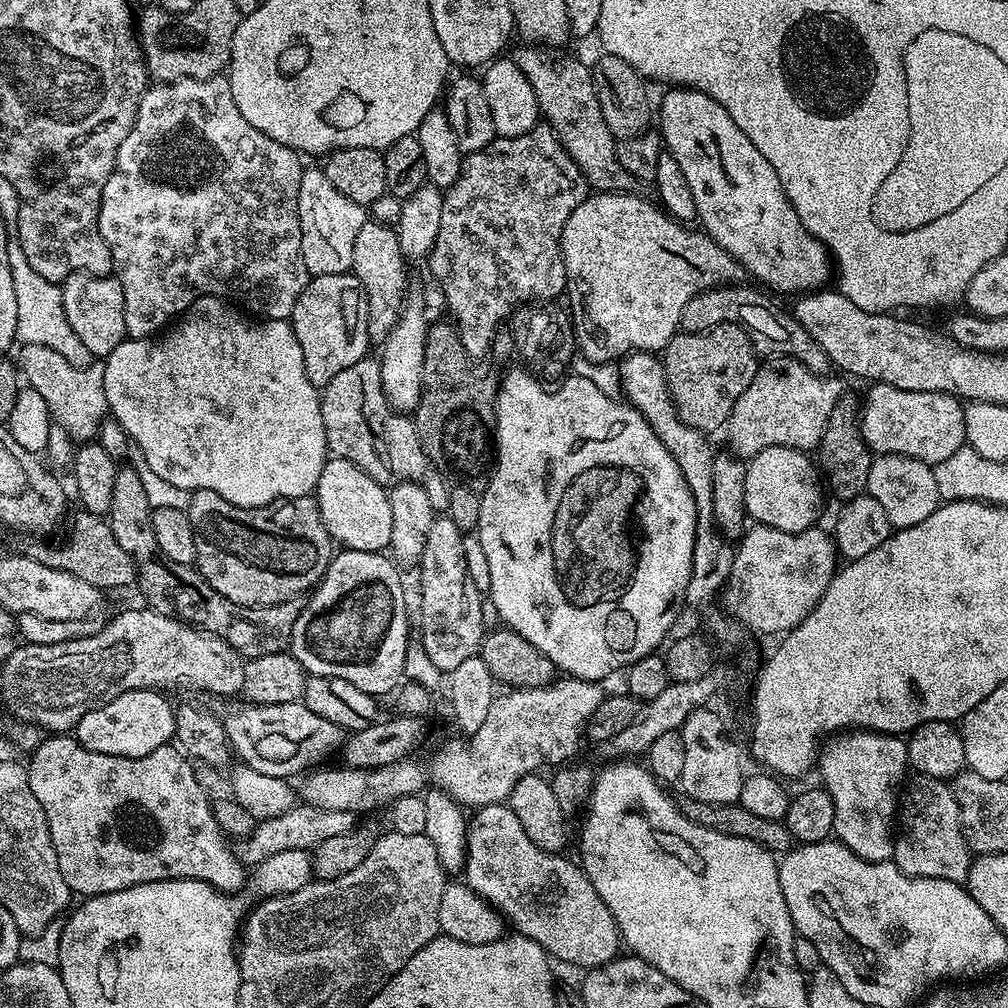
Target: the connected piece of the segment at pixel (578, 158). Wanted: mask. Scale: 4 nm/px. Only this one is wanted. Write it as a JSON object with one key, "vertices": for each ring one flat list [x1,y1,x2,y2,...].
{"vertices":[[532,42,521,43,521,48,510,52,511,60,526,74,526,82,534,86,534,98,540,103,540,114,546,123,556,132,557,138,562,142,564,149,574,158,574,162,582,170,582,174,588,179,589,185,596,192,630,192,635,193,638,188,638,181,626,170,622,170,622,162,618,162,616,137,610,134,610,126,606,126,606,118,602,118,602,110,598,102,596,85,594,83,594,72,580,60,572,56,563,56,563,51,552,46,537,46]]}

